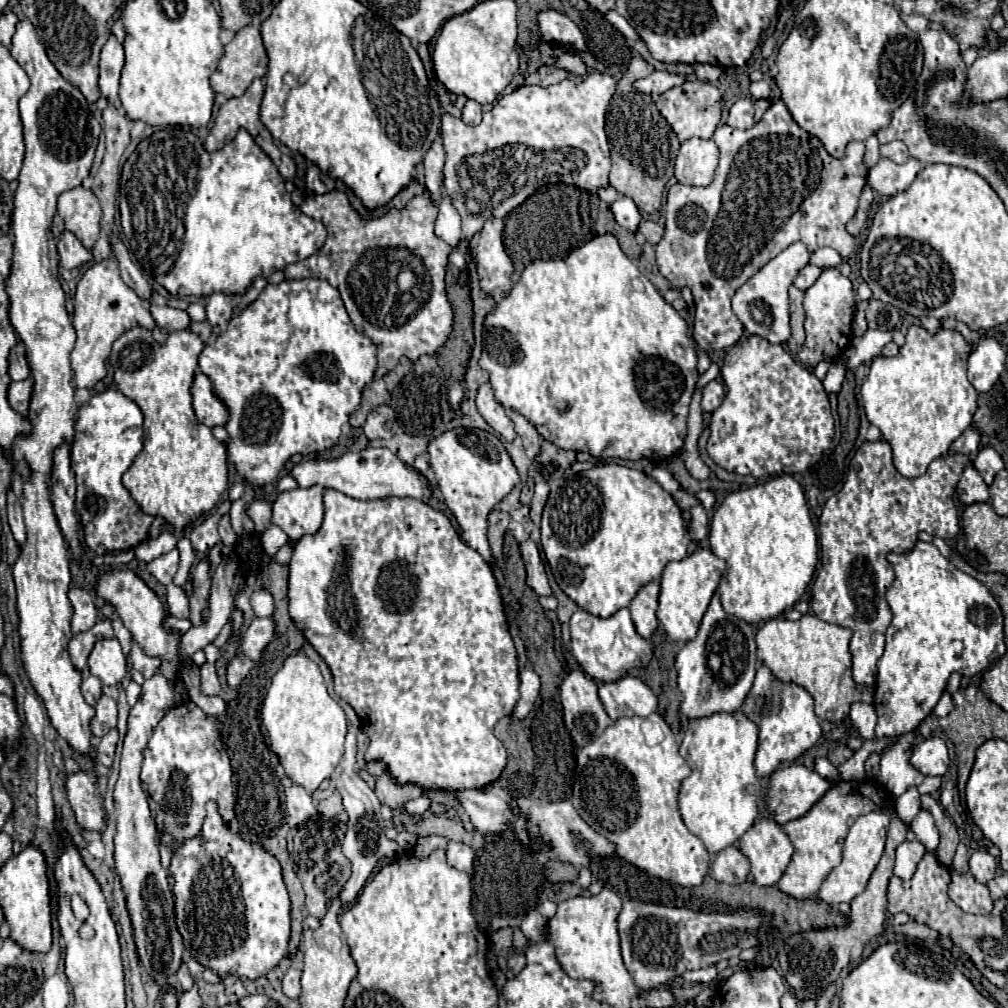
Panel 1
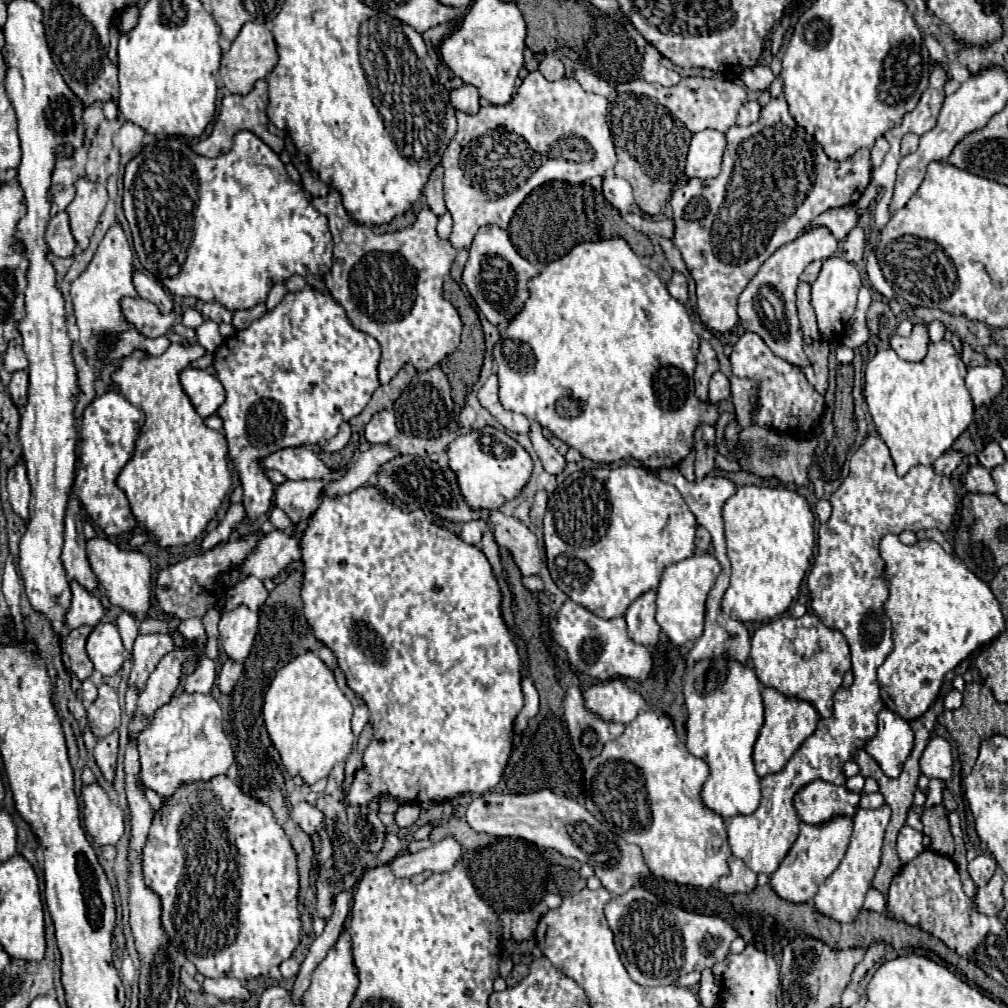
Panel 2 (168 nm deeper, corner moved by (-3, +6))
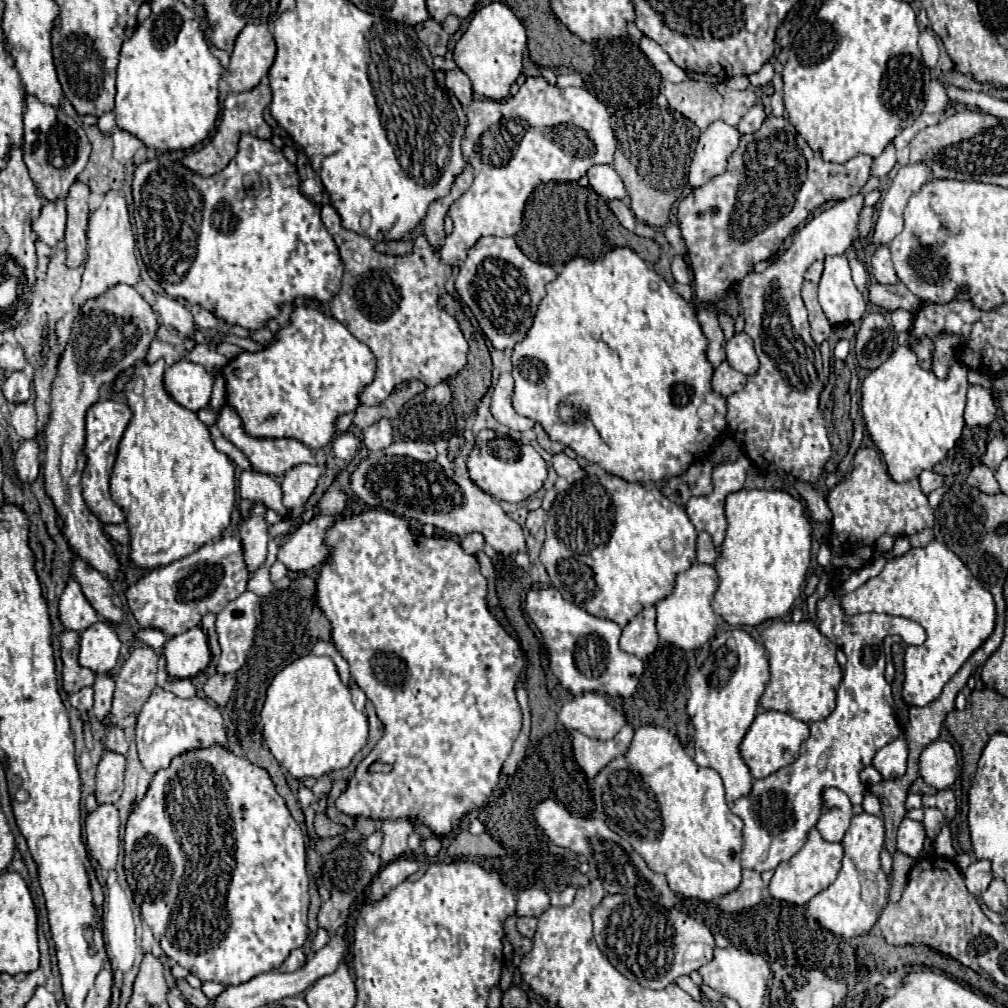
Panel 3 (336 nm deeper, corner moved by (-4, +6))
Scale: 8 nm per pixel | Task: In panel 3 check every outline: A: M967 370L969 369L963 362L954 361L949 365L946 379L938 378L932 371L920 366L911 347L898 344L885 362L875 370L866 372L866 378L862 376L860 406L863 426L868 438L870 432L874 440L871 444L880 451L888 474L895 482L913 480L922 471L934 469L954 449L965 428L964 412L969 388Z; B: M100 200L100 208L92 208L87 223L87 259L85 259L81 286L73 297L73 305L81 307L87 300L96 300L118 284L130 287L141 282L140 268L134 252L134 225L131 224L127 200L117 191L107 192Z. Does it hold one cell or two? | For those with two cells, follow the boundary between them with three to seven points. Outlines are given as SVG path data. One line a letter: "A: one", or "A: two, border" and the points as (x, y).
A: one
B: one

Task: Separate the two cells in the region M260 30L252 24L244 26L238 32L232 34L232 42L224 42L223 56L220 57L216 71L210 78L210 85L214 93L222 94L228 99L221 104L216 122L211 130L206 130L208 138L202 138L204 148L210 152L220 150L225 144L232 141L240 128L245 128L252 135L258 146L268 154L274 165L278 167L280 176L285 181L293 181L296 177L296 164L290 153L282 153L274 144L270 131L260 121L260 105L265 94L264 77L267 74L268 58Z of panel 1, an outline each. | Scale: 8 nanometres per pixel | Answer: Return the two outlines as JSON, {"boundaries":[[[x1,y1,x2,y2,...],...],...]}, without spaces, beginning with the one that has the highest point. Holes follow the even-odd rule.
{"boundaries":[[[252,24,244,26,232,34,232,42,224,42,223,56,220,57,216,71,210,78,210,85,214,93,222,94,227,99,242,96,250,87,254,79,264,79,267,74,268,58,260,30]],[[254,79,250,87,246,89,246,92,242,96,237,96,235,98,228,99,227,102,221,104,220,111,216,117,216,122,212,126,211,130,206,130,205,134,208,134,208,138,202,138,204,148,210,152,220,150,225,144,232,141,234,136,236,136,240,128,245,128,252,135,252,138,256,141,258,146,268,154,274,165,278,167,280,171,280,176,285,181,293,181,296,177,296,164,294,162,293,156,290,153,282,153,278,149,278,146,274,144,275,138,273,138,270,131,262,124,260,121,260,105,262,98,265,94,265,83,264,79]]]}

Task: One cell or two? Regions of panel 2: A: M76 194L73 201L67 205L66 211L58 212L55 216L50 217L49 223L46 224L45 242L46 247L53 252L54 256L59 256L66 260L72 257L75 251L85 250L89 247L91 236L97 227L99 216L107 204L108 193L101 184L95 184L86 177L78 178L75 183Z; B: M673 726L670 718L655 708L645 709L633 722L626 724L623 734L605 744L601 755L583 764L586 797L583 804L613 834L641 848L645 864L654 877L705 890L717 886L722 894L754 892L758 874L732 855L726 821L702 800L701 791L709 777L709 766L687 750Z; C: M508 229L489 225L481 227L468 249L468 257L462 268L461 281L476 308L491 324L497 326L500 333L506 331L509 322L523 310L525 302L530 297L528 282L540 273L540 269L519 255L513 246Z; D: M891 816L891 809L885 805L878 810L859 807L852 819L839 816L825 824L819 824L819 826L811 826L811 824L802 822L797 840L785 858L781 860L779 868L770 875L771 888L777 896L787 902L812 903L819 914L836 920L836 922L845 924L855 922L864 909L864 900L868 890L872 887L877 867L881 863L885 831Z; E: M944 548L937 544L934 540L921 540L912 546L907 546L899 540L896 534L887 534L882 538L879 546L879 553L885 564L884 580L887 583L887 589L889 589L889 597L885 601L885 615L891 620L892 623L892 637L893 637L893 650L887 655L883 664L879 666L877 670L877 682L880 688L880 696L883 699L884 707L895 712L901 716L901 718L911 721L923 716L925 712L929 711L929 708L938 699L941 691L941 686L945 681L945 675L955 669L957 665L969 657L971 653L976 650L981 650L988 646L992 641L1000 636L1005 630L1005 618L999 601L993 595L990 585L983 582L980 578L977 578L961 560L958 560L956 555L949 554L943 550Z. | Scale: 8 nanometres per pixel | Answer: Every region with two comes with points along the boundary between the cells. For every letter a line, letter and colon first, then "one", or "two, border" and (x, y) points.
A: two, border (66, 211), (70, 232), (77, 249)
B: two, border (731, 855), (727, 858), (729, 872), (718, 880), (717, 885)
C: one
D: two, border (852, 819), (852, 830), (846, 851), (833, 871), (820, 884), (811, 900), (812, 902)
E: one

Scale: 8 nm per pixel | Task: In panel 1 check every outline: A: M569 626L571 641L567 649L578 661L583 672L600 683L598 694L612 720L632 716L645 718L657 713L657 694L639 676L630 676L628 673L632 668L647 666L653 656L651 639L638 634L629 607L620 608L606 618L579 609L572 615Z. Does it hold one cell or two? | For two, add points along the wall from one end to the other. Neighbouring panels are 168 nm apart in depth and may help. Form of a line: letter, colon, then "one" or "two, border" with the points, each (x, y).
A: two, border (627, 674), (616, 680), (600, 683)

